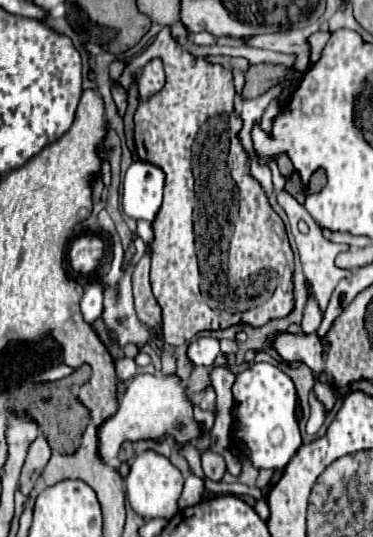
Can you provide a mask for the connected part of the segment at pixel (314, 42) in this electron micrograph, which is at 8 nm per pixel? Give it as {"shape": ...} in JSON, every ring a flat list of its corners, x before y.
{"shape":[[318,31,318,33,314,33,314,35,310,35,310,37,308,37,310,49,312,49,312,61,316,61,316,59,318,59,320,51,322,51,322,47,326,45,326,41,328,41,328,37,330,37,330,35,332,35,330,31]]}

